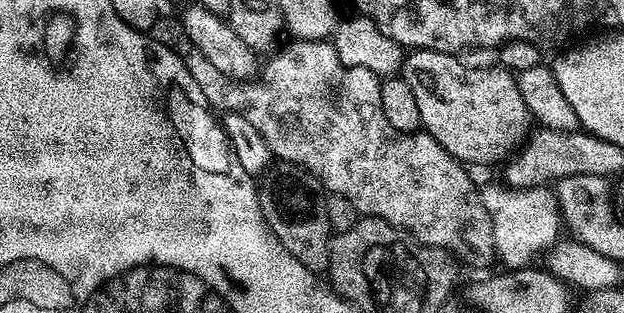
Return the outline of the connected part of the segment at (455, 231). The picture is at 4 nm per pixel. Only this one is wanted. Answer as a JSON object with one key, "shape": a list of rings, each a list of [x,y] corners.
{"shape":[[[179,18],[157,19],[150,34],[153,39],[170,48],[186,65],[186,69],[190,69],[190,77],[198,81],[198,89],[202,89],[209,107],[220,113],[246,117],[246,121],[250,121],[250,125],[262,133],[277,160],[309,171],[320,180],[325,192],[346,197],[346,201],[350,201],[350,205],[354,205],[361,216],[381,219],[391,227],[399,227],[401,232],[411,235],[420,243],[447,251],[461,264],[488,267],[492,262],[497,262],[494,225],[490,221],[483,194],[478,187],[476,191],[468,176],[469,168],[446,153],[446,149],[442,149],[434,137],[426,133],[407,135],[394,129],[394,125],[386,121],[386,113],[382,113],[381,76],[370,69],[344,66],[331,42],[318,39],[292,41],[285,51],[275,52],[272,80],[260,83],[232,79],[215,65],[210,65],[210,61],[202,57],[202,49],[190,41]]]}

